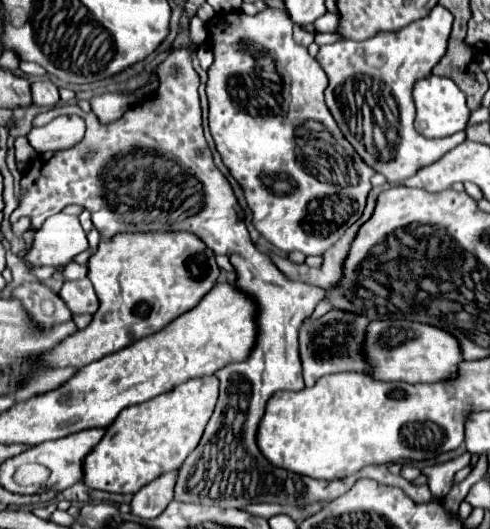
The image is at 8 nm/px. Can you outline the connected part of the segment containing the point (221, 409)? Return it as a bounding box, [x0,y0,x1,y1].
[19,47,439,509]

